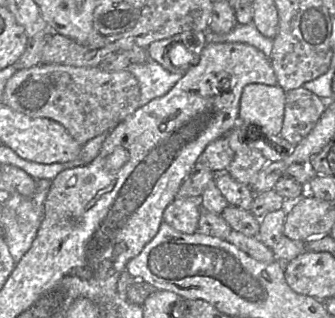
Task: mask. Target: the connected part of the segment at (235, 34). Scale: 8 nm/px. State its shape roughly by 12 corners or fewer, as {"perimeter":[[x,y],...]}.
{"perimeter":[[252,21],[226,34],[205,31],[206,43],[244,43],[271,56],[274,39]]}

